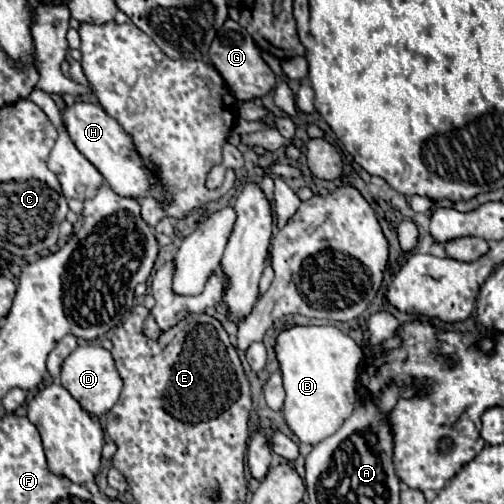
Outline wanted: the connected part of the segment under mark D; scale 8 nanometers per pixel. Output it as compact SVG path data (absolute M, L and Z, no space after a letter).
M81 344L77 346L61 366L61 384L71 392L71 396L95 418L109 412L115 400L119 398L123 380L115 372L115 362L111 360L111 352L101 344Z

